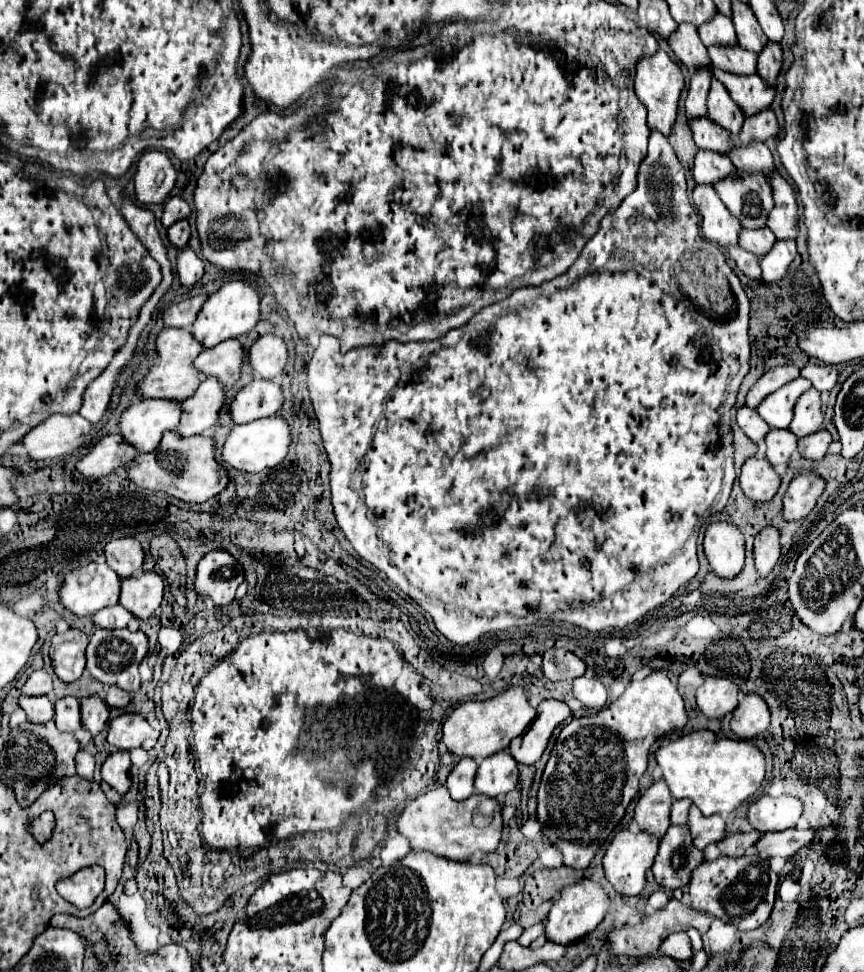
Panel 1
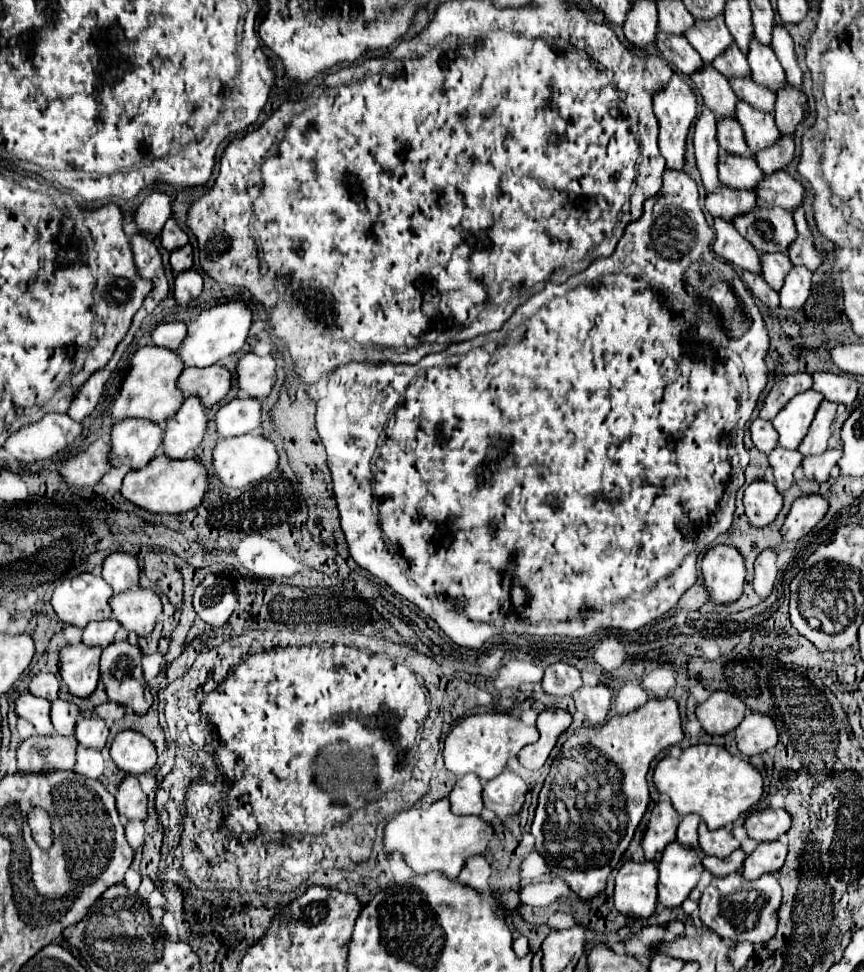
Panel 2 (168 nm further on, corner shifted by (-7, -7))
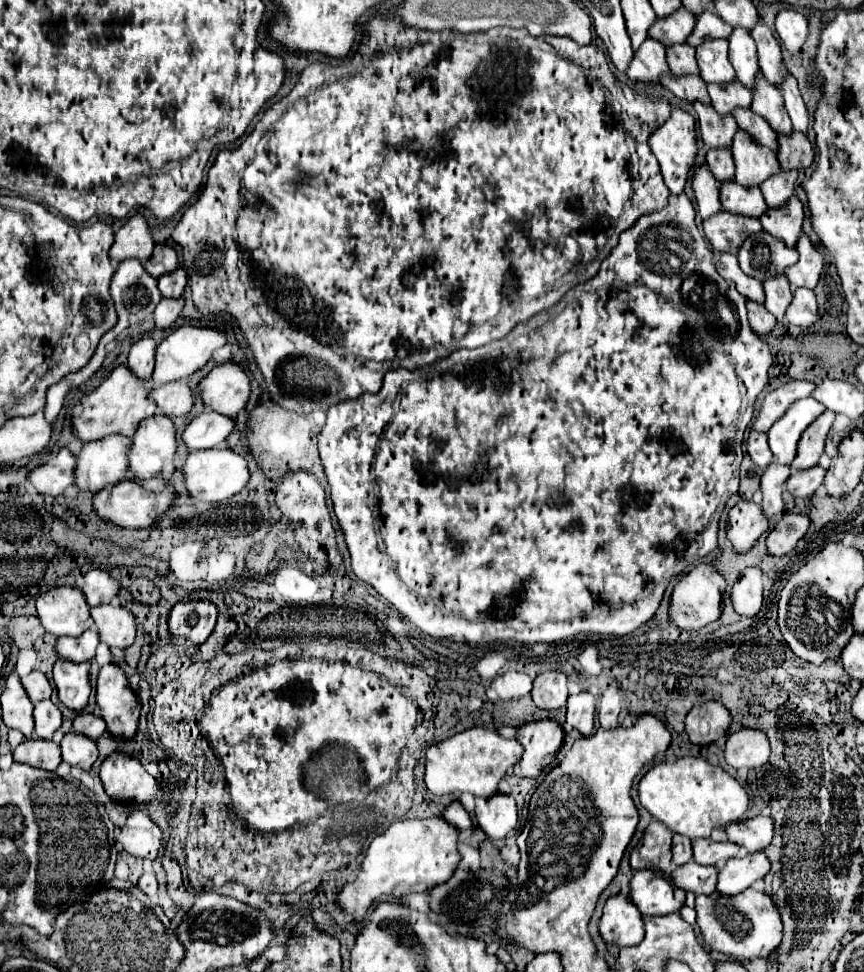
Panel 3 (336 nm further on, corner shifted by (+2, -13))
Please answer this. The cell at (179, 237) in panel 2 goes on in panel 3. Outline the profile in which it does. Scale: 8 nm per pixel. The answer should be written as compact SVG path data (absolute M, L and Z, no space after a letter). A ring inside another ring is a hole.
M157 243L155 245L155 251L151 255L149 261L145 261L145 269L153 275L153 277L159 277L163 273L169 273L173 269L179 267L179 259L177 259L177 251L167 245L167 243Z

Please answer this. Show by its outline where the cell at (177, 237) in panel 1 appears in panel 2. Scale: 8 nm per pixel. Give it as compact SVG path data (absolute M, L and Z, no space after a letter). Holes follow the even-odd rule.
M186 245L186 247L180 247L176 251L170 253L170 265L172 265L172 273L182 273L186 269L192 269L194 263L192 263L192 245Z

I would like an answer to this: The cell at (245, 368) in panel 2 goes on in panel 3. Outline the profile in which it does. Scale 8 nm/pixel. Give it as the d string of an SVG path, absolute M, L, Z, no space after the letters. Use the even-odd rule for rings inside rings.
M223 363L215 367L201 383L203 401L217 413L233 417L249 401L251 379L239 363Z

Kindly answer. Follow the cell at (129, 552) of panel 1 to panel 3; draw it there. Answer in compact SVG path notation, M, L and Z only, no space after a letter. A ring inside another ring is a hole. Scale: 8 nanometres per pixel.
M91 569L83 575L83 591L91 607L111 603L121 591L121 581L119 577L111 577L107 569Z

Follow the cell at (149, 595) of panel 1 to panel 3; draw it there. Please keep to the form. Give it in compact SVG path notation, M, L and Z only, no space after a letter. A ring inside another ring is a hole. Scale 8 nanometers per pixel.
M105 603L93 607L91 617L97 625L103 643L107 643L109 647L123 647L123 649L133 645L137 635L137 625L135 625L135 615L129 609L125 609L123 605Z

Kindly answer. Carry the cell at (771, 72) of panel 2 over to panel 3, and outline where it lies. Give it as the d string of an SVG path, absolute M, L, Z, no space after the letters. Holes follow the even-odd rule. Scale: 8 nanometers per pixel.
M763 73L757 75L757 81L755 81L751 93L753 93L751 109L755 113L759 113L761 117L765 117L769 121L769 125L775 129L775 133L793 131L791 119L789 119L785 105L783 105L783 95L779 93L779 89L773 83L769 83L765 79Z

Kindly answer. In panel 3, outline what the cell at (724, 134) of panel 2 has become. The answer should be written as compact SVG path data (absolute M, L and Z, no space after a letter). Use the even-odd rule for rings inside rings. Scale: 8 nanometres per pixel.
M711 147L707 151L705 159L707 159L707 165L717 181L733 179L735 165L733 165L733 155L731 155L729 147Z

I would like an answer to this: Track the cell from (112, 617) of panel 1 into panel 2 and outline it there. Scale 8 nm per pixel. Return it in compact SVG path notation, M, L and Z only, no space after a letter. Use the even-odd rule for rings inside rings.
M106 619L100 623L90 623L84 627L82 631L82 643L84 645L98 645L98 647L108 647L110 643L114 643L114 635L120 629L118 621L114 619Z

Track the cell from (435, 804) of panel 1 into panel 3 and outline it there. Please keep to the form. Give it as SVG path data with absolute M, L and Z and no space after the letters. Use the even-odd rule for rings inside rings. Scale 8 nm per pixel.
M423 817L423 819L405 819L405 821L395 821L389 825L389 829L385 829L381 835L377 835L363 859L363 873L353 881L347 883L341 893L339 893L339 905L345 909L347 917L353 921L363 921L367 907L373 901L397 901L401 899L405 893L421 893L431 885L439 885L445 883L453 871L457 869L461 855L457 849L459 843L459 829L451 823L447 823L443 817Z

